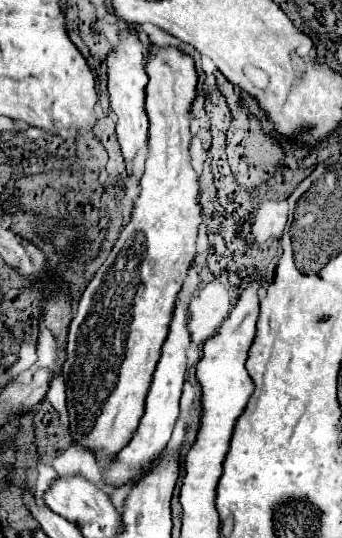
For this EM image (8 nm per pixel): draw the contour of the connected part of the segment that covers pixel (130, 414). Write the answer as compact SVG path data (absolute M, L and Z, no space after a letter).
M150 46L150 58L146 62L146 72L148 72L148 88L146 88L146 112L148 112L148 118L150 118L150 152L148 152L148 160L146 160L146 170L144 170L144 176L140 178L140 194L134 202L134 212L132 212L132 220L124 226L124 230L120 232L110 256L104 260L104 264L100 266L100 270L96 272L96 276L90 280L90 284L86 286L86 290L82 292L80 296L80 302L74 310L74 316L72 316L72 322L70 322L70 330L68 330L68 346L66 346L66 362L64 362L64 368L62 368L62 378L66 382L66 406L68 406L68 420L70 420L70 432L76 432L74 434L74 440L84 444L86 448L94 450L94 448L104 448L104 460L112 460L112 456L124 448L124 444L128 444L132 432L136 432L136 424L140 422L140 416L144 412L144 396L150 388L150 380L152 380L152 372L158 364L158 358L160 358L160 350L162 350L162 344L168 336L168 326L170 326L170 320L172 320L172 312L174 312L174 304L176 304L176 296L184 284L184 278L186 278L186 272L190 268L190 264L194 262L194 256L196 256L196 238L198 238L198 228L202 224L202 208L198 204L198 192L200 192L200 186L198 186L198 174L196 170L192 168L190 164L190 106L192 106L192 100L196 96L196 68L194 68L194 60L186 54L182 54L180 50L176 48L166 48L166 50L160 50L160 48L154 48Z

